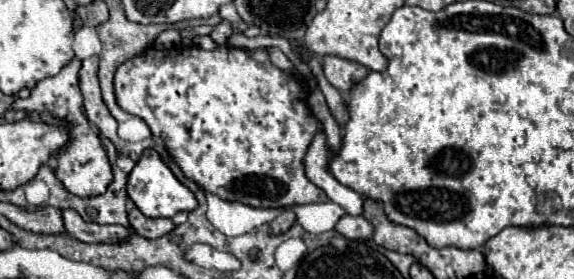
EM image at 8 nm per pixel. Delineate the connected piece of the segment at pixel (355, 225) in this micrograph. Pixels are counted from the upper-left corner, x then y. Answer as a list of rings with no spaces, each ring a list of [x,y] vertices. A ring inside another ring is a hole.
[[[345,215],[335,225],[335,231],[339,231],[347,239],[367,239],[373,235],[373,225],[361,215]]]

